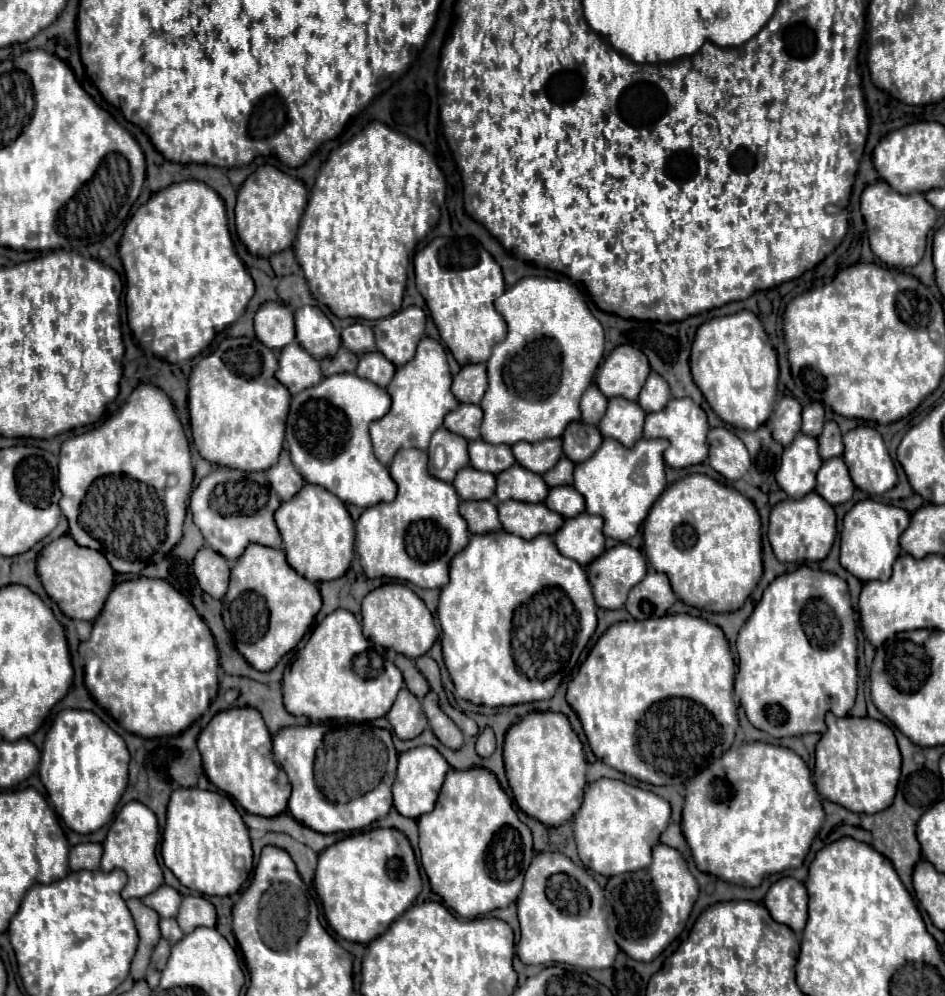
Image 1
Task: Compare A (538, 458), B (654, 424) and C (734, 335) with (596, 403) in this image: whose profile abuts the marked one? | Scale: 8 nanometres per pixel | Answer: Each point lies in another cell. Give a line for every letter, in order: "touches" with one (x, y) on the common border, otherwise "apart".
A: apart
B: apart
C: apart

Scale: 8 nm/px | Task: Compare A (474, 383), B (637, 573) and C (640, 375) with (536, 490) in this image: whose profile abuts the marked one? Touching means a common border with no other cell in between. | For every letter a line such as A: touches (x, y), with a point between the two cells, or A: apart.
A: apart
B: apart
C: apart

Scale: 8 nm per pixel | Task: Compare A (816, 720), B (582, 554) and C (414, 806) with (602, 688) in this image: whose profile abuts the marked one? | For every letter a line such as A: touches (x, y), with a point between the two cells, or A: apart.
A: touches (733, 685)
B: apart
C: apart

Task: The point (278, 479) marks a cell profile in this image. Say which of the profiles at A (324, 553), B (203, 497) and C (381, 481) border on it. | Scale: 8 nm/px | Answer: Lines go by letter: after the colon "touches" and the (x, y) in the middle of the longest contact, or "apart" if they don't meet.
A: touches (295, 494)
B: touches (271, 486)
C: touches (293, 463)

